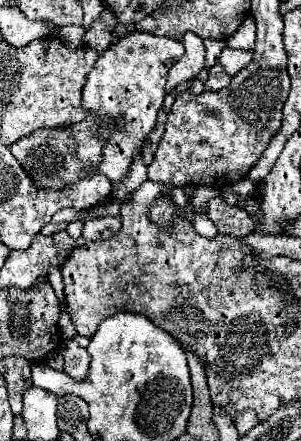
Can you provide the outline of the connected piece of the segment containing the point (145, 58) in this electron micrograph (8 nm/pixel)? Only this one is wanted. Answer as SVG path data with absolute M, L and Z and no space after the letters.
M135 32L133 36L127 36L123 42L119 42L115 50L105 50L93 66L91 74L87 74L87 82L83 86L83 106L87 106L87 110L91 112L99 112L103 122L117 122L119 116L123 116L125 120L125 126L121 130L113 128L111 142L103 152L101 172L111 182L127 174L131 158L141 148L145 136L153 130L157 110L163 106L165 98L165 70L171 68L183 56L183 52L185 46L179 40Z

